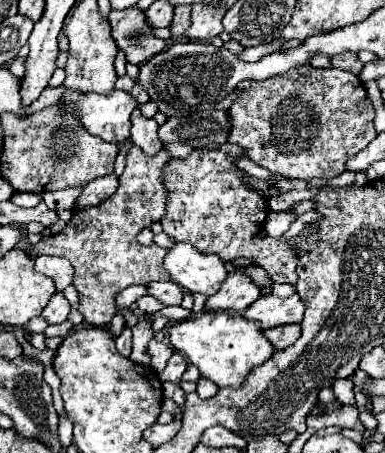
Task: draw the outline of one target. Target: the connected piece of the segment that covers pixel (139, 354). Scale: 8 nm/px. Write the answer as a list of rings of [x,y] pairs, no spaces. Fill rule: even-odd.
[[[141,320],[133,326],[133,352],[131,352],[133,362],[141,366],[149,366],[149,356],[145,354],[145,348],[151,338],[153,338],[153,330],[147,320]]]

